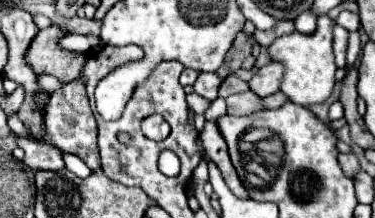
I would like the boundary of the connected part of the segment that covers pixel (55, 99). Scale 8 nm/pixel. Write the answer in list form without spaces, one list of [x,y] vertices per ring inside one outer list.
[[[74,79],[70,83],[64,83],[60,89],[56,89],[50,95],[50,101],[42,115],[42,131],[44,137],[52,141],[62,151],[78,155],[92,171],[100,169],[100,155],[98,155],[98,143],[96,143],[96,119],[92,115],[86,89],[80,79]]]

